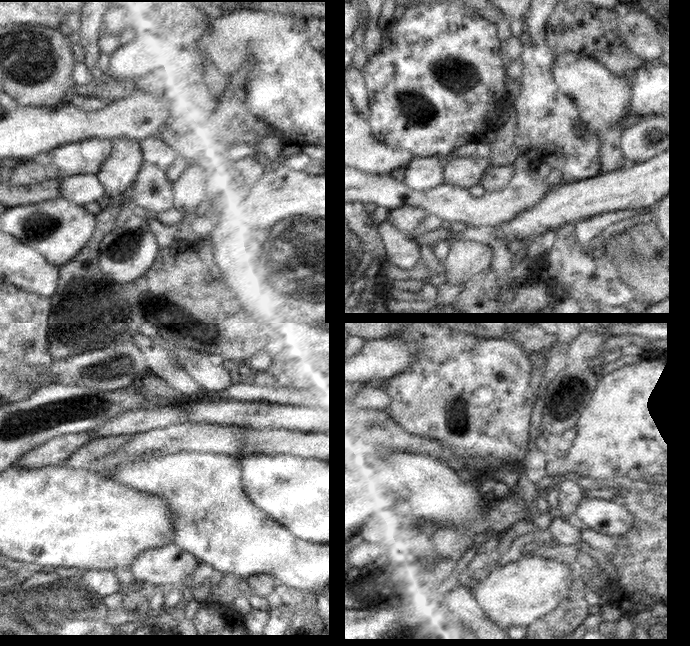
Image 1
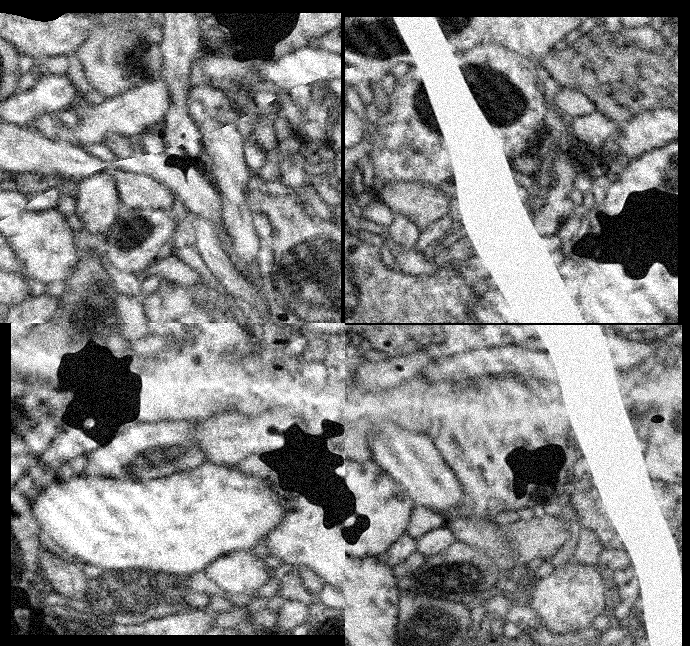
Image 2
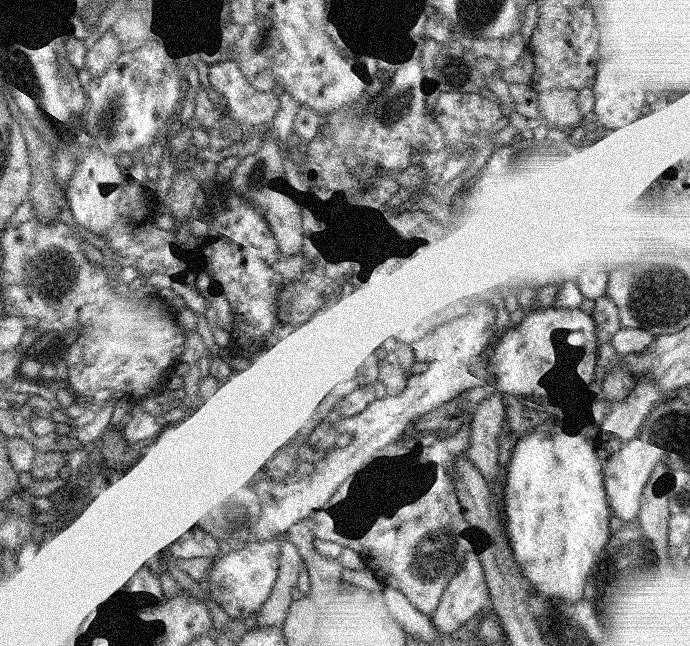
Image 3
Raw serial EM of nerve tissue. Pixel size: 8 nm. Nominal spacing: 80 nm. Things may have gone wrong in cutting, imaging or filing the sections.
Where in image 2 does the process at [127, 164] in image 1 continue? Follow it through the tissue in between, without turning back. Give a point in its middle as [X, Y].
[97, 203]

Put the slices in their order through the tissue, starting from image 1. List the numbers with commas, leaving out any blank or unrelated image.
1, 2, 3

